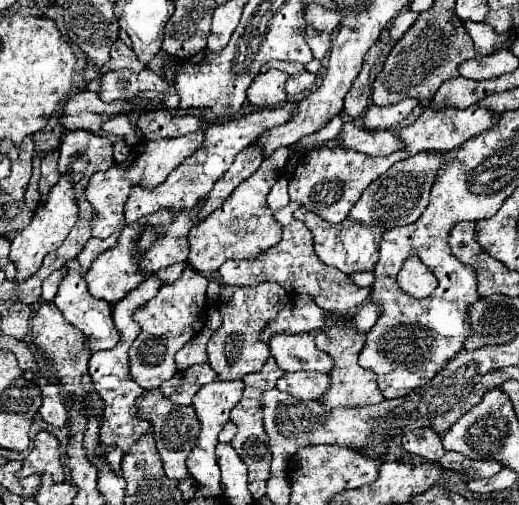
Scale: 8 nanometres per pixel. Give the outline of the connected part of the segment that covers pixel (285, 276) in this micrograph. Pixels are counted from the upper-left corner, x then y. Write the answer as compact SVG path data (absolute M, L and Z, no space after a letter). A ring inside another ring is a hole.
M289 203L287 207L275 211L273 213L275 219L283 225L283 239L277 245L273 245L269 251L261 253L257 259L225 261L219 267L221 281L225 285L235 285L235 287L247 287L247 285L259 285L263 281L275 281L281 287L285 287L285 291L289 291L291 295L305 293L305 295L313 297L313 301L319 307L323 307L325 311L333 311L333 313L355 311L357 307L361 307L361 303L365 303L369 299L371 291L355 285L349 279L349 275L321 263L321 259L313 251L311 231L301 221L293 219L293 211L299 207L301 207L299 203Z

